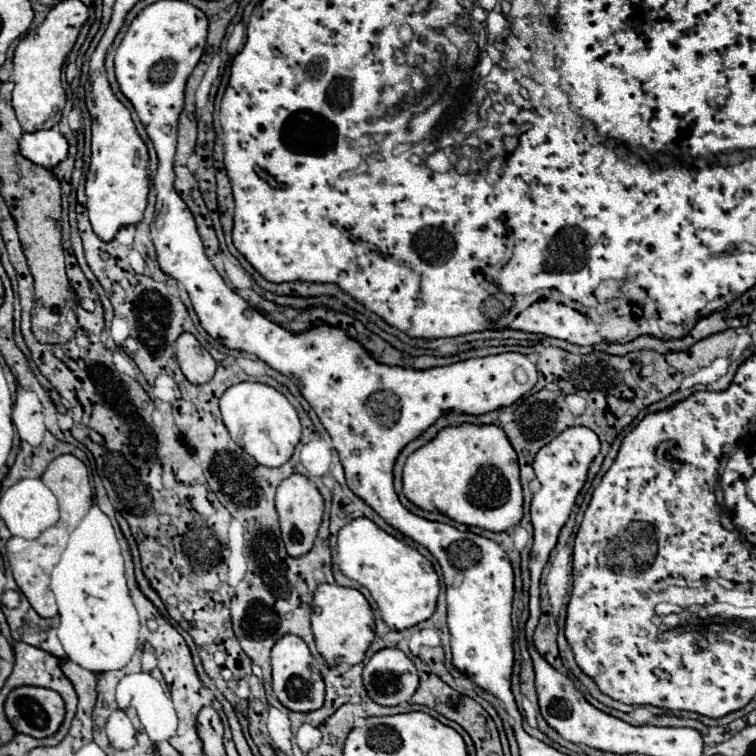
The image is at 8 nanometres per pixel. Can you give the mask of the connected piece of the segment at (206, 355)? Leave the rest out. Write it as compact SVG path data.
M191 333L179 335L175 357L181 365L183 375L195 385L207 383L213 377L215 367L217 367L211 353Z

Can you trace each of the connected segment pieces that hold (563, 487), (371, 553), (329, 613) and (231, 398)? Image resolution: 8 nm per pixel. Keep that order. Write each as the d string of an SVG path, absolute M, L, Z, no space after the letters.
M577 425L577 427L565 429L551 443L541 447L539 453L535 455L533 471L541 483L541 489L533 495L533 501L531 501L531 521L533 521L535 533L533 533L533 549L531 549L531 559L529 559L529 573L531 573L529 595L531 595L531 599L529 599L529 619L525 625L527 639L533 637L533 629L539 621L539 615L541 615L541 611L539 611L541 571L549 559L549 553L553 551L553 547L557 543L557 535L559 535L561 527L565 525L565 521L575 505L575 497L579 495L581 487L585 485L587 469L597 453L599 453L599 437L591 429Z
M355 519L355 523L347 523L347 527L339 531L337 565L343 575L369 589L381 609L383 621L391 629L409 629L421 621L427 621L435 611L439 577L433 565L417 549L391 537L369 519Z
M323 583L315 591L313 607L311 607L311 625L313 625L313 635L317 643L317 651L329 665L337 663L349 663L357 665L363 661L367 647L371 645L375 637L375 619L369 601L351 587L341 587L341 585L329 585Z
M265 383L231 385L221 397L221 415L231 439L265 467L281 467L287 463L301 439L301 421L295 407L283 393Z

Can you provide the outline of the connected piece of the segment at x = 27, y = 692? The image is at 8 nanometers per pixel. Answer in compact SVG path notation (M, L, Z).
M23 685L7 695L5 715L17 733L43 739L57 733L65 717L65 703L51 689Z

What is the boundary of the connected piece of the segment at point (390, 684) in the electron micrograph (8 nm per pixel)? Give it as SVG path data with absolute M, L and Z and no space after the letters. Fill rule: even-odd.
M401 649L377 651L363 669L363 685L379 705L399 705L409 701L419 685L419 675L411 659Z

